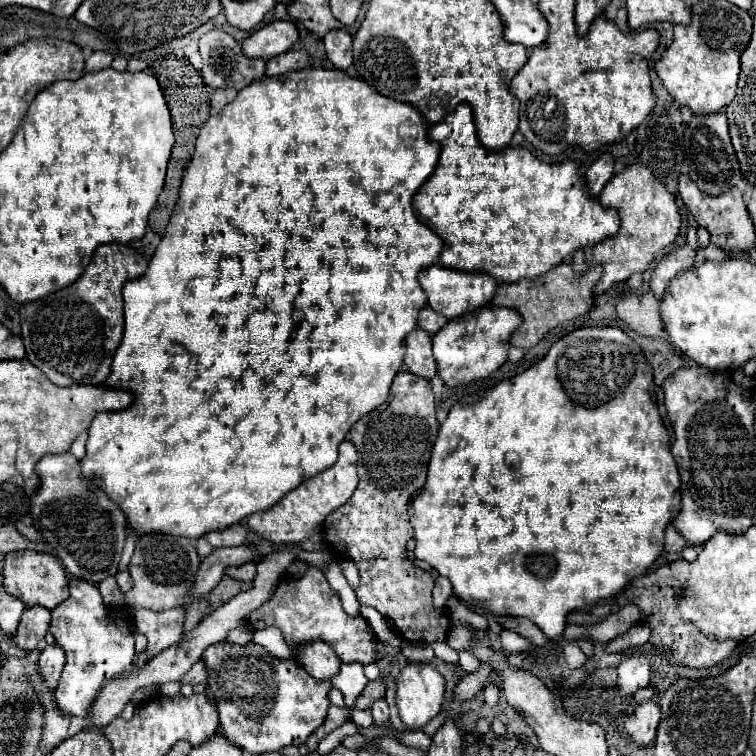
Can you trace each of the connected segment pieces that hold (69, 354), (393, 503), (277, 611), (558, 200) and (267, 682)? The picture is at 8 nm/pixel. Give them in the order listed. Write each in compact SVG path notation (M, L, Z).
M98 246L92 262L74 284L20 308L26 358L54 384L102 384L110 374L112 358L124 332L122 286L126 280L142 276L146 268L148 262L130 246Z
M400 370L392 382L388 404L378 412L368 412L352 426L350 440L358 450L360 482L352 498L330 512L324 522L328 544L346 554L360 572L358 602L376 608L386 620L392 620L406 640L424 644L446 640L450 628L450 618L444 610L432 608L432 576L426 570L418 570L406 552L406 542L412 538L408 502L426 482L430 450L438 434L434 408L430 382Z
M308 568L306 574L298 580L284 580L276 588L274 598L270 598L248 616L248 624L252 626L252 630L262 630L266 626L282 630L284 640L290 648L300 648L314 640L322 640L332 646L342 662L370 664L376 658L374 634L368 622L362 616L346 616L338 594L330 588L326 576L318 572L318 568Z
M460 104L446 120L432 124L428 136L440 142L442 152L436 170L422 184L412 204L420 220L444 240L444 252L440 256L442 266L466 272L486 272L494 276L496 282L532 280L570 258L578 248L598 244L614 236L620 228L618 210L604 208L598 198L590 196L576 160L548 164L538 160L524 146L508 146L500 152L482 148L468 104Z
M218 642L204 652L208 668L208 688L212 690L220 714L224 736L250 754L280 750L288 744L302 744L322 726L328 712L328 690L332 684L314 680L300 664L272 658L262 646Z

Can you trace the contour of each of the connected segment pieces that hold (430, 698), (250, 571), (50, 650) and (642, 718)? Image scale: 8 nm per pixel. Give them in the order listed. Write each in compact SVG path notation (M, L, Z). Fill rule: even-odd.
M408 664L396 678L396 706L406 730L422 730L442 706L444 678L428 664Z
M246 562L242 566L230 566L226 570L228 576L236 578L236 580L244 580L244 582L250 582L254 576L256 576L256 564L254 562Z
M50 644L40 652L40 660L38 660L38 668L40 674L48 680L50 688L54 690L58 684L58 678L62 674L64 668L64 660L66 660L66 652L58 646L58 644Z
M646 700L644 704L634 708L634 714L626 718L624 730L636 744L650 744L656 736L656 728L660 722L660 706L654 700Z

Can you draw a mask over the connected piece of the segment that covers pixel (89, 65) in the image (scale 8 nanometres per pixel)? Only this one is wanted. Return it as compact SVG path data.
M92 52L90 58L86 60L84 72L96 72L96 70L102 70L102 68L106 68L106 66L112 64L112 58L114 58L114 56L108 54L108 52Z

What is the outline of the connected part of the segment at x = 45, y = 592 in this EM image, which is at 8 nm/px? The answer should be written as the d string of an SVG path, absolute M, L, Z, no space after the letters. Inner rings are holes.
M18 550L6 554L4 560L4 588L8 594L20 598L26 606L42 604L46 608L56 608L60 602L66 600L68 596L68 580L66 572L60 566L60 562L46 552L34 552L34 550Z

